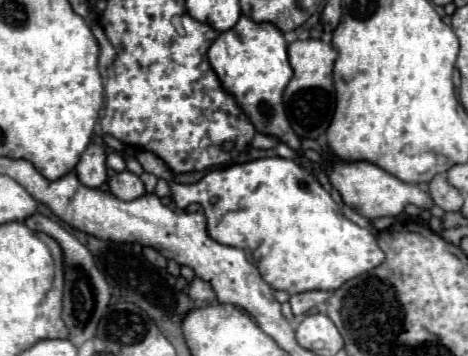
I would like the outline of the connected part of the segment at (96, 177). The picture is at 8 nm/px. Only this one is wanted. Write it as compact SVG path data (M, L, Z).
M90 144L84 154L80 156L80 162L76 166L76 174L82 184L90 188L98 188L106 182L108 178L108 168L106 168L106 146L102 144Z

